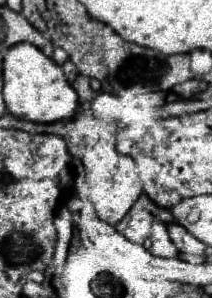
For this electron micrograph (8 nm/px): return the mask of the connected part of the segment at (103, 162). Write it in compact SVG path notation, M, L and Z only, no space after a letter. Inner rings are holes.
M112 145L98 147L96 159L94 159L94 165L90 171L90 179L94 181L92 203L94 203L96 215L110 225L116 225L118 221L122 221L126 217L126 213L130 211L130 207L136 203L136 199L142 195L142 187L140 187L138 177L136 177L134 159L118 153Z

